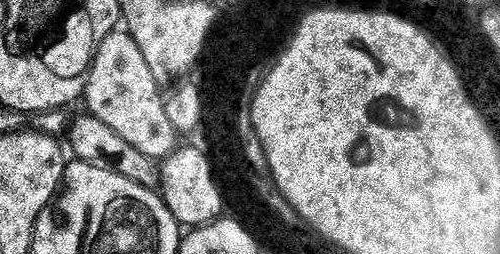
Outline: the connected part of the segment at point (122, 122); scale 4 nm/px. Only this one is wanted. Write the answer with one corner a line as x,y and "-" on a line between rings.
116,29
100,38
95,59
87,72
86,110
105,121
117,137
125,137
133,149
156,161
166,159
177,147
177,134
166,113
164,96
159,96
159,91
161,85
153,73
149,73
149,64
130,31

